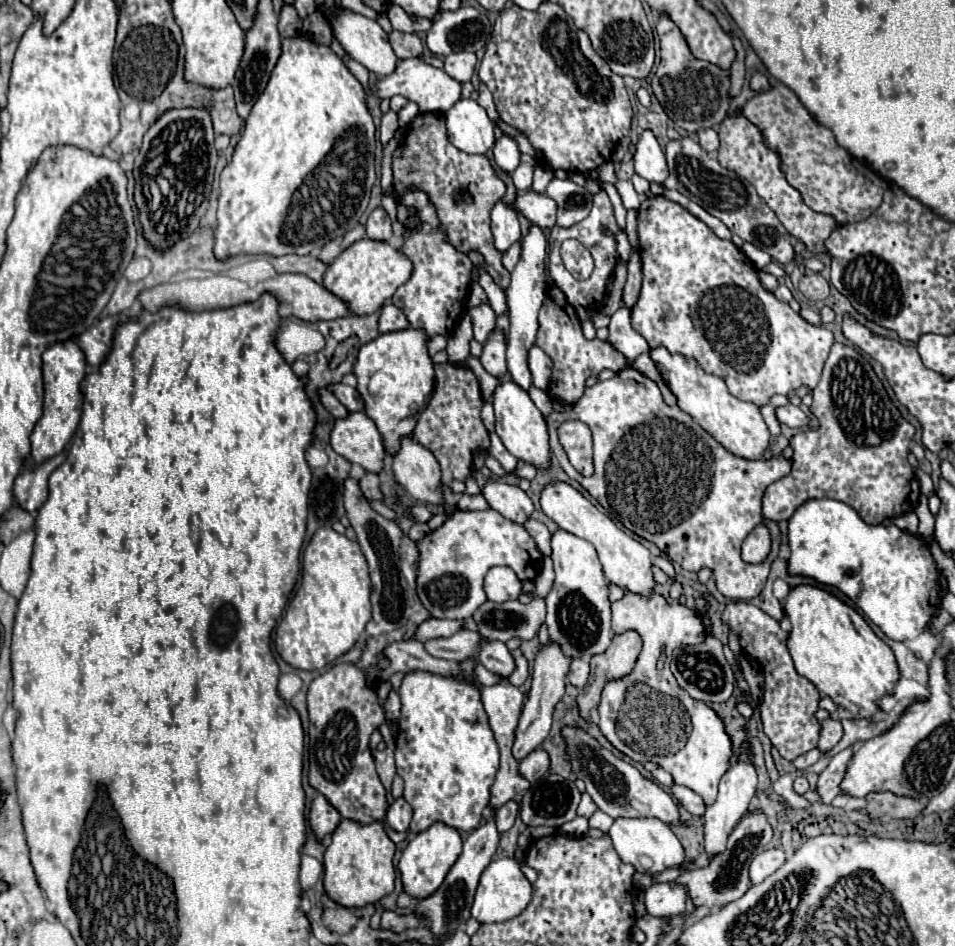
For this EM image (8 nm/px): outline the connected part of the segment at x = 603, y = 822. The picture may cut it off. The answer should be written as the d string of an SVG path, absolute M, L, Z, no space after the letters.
M596 809L592 815L590 815L590 819L588 819L588 823L590 823L590 827L596 827L596 829L600 829L600 831L604 831L604 833L608 833L608 829L610 829L610 825L614 823L614 819L610 817L610 815L606 815L604 811L600 811L600 809Z

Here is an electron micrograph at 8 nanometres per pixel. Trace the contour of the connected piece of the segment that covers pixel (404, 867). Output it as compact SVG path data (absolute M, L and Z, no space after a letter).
M436 821L434 825L430 825L430 829L420 831L402 851L402 857L398 863L398 867L402 871L404 891L416 899L432 895L442 885L446 873L450 871L450 867L454 865L454 861L458 859L460 853L462 853L462 839L454 827L442 825L442 821Z

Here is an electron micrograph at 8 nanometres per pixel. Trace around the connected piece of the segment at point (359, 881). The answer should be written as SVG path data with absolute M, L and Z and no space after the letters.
M342 819L332 833L332 841L324 853L324 887L330 899L344 907L362 907L368 903L378 903L384 895L394 891L394 859L396 845L386 835L384 825L374 821L370 825L362 825L358 821Z

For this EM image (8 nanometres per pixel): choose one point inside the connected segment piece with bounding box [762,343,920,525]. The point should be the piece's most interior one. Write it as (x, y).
(858, 455)

